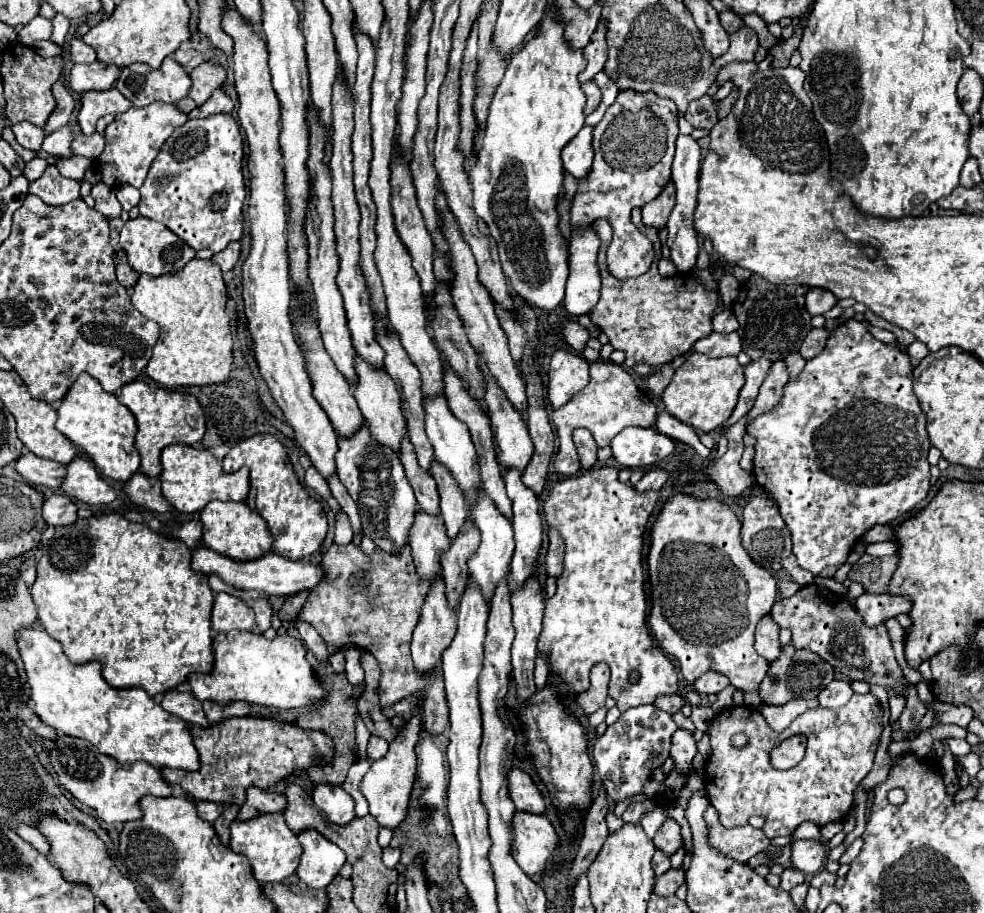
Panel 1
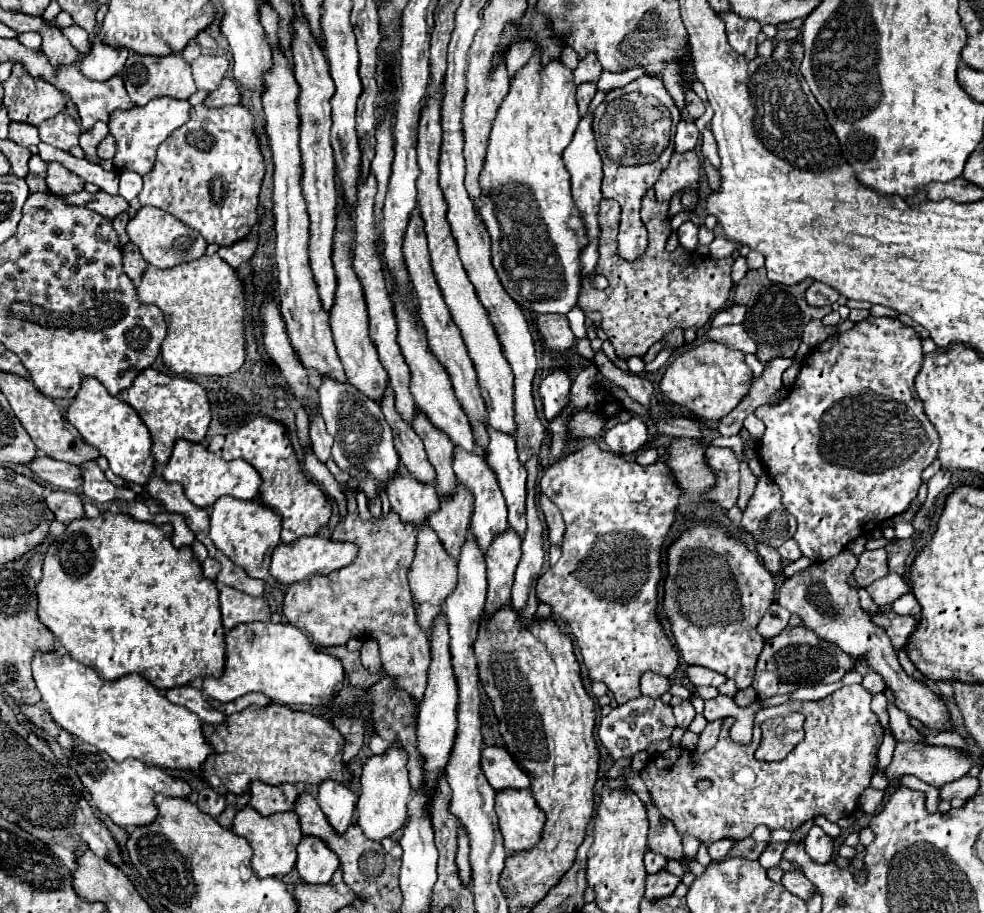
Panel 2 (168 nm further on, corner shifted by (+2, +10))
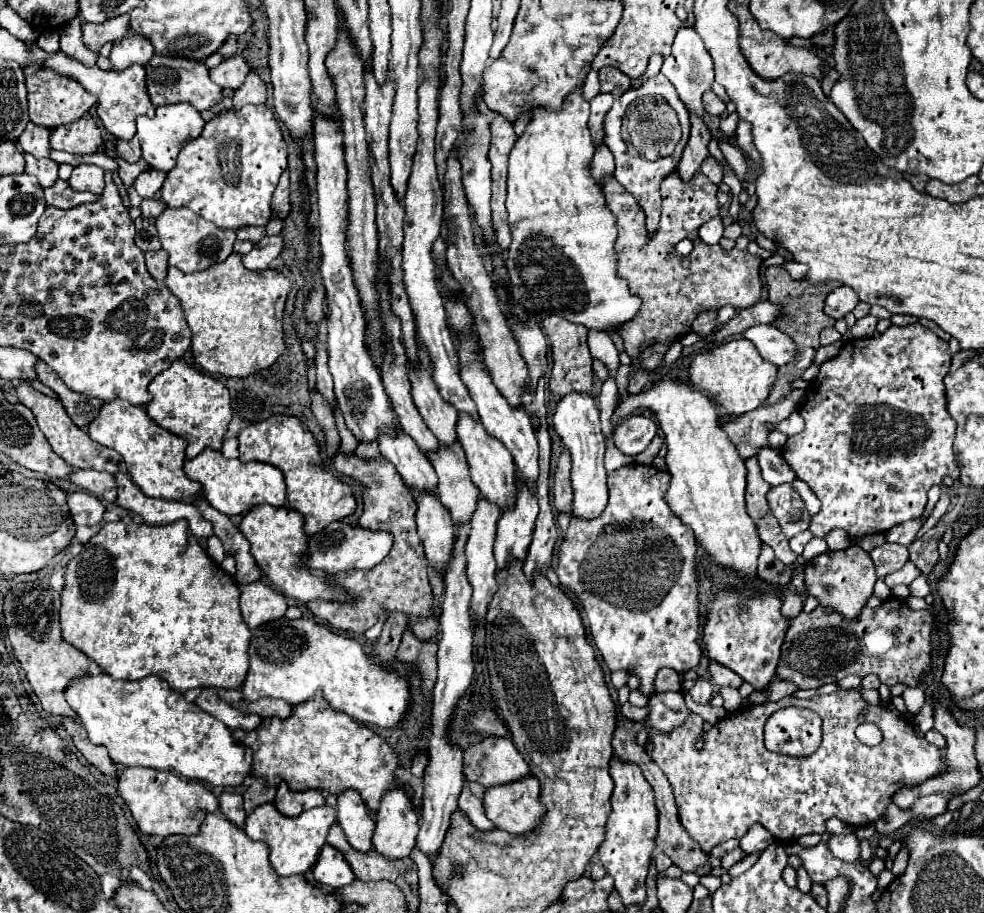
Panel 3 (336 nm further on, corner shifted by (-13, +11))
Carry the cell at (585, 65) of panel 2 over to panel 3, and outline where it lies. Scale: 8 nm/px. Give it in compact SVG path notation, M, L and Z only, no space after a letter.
M603 67L599 71L599 77L601 77L601 91L611 93L615 97L623 95L631 87L631 79L615 67Z

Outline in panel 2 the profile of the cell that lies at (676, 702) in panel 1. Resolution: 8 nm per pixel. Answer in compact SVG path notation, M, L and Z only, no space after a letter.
M644 672L642 680L640 680L640 688L642 688L644 696L660 698L662 694L666 694L670 690L670 678L664 678L654 672Z

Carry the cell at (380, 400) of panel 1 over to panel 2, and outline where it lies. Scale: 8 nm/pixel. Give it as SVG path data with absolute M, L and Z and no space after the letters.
M342 204L338 210L338 226L336 226L336 238L334 238L334 268L336 268L336 278L338 278L338 290L334 298L334 306L330 310L330 328L334 336L334 344L338 348L338 356L344 364L344 372L348 376L348 382L364 392L370 400L380 402L386 388L388 388L388 372L378 360L378 352L374 342L368 336L368 312L366 312L366 302L362 294L360 280L352 268L352 244L354 244L354 220L348 214L348 208Z

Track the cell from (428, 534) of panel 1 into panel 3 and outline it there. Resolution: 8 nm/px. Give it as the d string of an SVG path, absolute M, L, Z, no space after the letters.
M397 429L395 435L379 435L379 451L387 457L403 477L409 489L417 491L435 491L437 473L429 459L419 451L417 443L407 437L403 429Z

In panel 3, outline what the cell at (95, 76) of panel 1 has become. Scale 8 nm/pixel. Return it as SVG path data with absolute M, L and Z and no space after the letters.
M133 33L131 37L121 39L113 45L109 61L117 71L123 71L135 63L147 65L153 55L155 55L155 49L153 49L151 41Z

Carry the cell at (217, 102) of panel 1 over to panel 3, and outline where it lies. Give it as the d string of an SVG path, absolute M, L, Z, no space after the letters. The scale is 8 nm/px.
M249 73L245 83L233 95L233 107L235 109L241 109L241 107L245 107L249 103L253 103L253 105L261 103L263 105L265 101L267 101L267 87L259 79L257 73Z

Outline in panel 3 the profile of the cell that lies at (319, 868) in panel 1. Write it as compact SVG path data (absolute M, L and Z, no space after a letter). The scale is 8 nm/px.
M325 845L323 851L319 853L319 861L313 867L313 875L319 883L329 885L331 889L341 889L355 879L353 871L351 871L349 863L343 859L341 851L337 851L331 845Z

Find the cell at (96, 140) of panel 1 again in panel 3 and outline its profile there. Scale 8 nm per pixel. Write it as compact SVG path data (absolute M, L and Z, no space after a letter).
M133 137L131 141L117 141L117 153L127 163L137 163L141 159L141 147L137 137Z

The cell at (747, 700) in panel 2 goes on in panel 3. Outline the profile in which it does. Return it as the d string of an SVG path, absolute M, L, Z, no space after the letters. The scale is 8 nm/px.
M773 679L767 689L769 689L769 701L779 701L779 699L783 699L787 695L793 695L799 687L795 687L795 683Z

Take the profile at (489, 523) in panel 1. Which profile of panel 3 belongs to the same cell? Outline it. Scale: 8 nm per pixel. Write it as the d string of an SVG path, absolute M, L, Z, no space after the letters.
M459 413L457 417L457 439L465 449L467 455L467 463L469 463L469 475L473 479L473 483L479 487L481 495L485 495L485 499L489 499L491 503L499 505L501 511L505 511L507 507L511 507L515 503L515 495L517 495L517 473L515 473L515 461L511 457L511 453L503 447L503 443L499 443L495 437L487 435L487 431L483 429L481 421L473 415L467 413Z

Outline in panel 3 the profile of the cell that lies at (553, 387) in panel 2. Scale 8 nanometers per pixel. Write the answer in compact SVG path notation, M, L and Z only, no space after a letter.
M569 393L557 403L557 411L553 415L553 429L565 443L565 447L571 453L571 485L573 485L573 517L579 519L593 519L607 507L607 483L605 483L605 467L603 467L603 455L605 455L605 439L601 433L599 423L599 409L595 407L593 399L585 393Z

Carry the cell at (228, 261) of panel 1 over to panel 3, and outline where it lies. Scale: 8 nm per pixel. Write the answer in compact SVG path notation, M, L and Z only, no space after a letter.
M275 235L275 237L263 237L259 243L255 243L255 247L243 255L243 265L247 269L253 269L253 271L263 271L269 267L269 263L273 259L279 257L283 249L283 237L281 235Z

